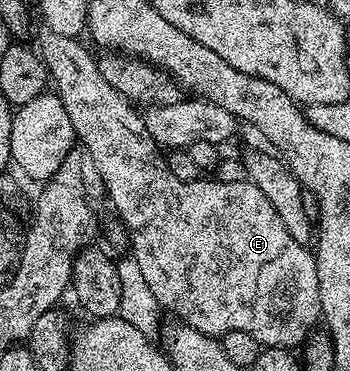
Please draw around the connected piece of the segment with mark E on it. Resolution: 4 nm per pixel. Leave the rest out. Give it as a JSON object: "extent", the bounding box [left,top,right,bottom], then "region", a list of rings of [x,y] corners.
{"extent":[36,26,322,350],"region":[[[45,26],[39,29],[36,51],[46,66],[53,91],[60,102],[64,102],[77,143],[92,154],[105,195],[108,200],[110,196],[126,227],[124,232],[128,237],[129,251],[140,264],[141,273],[156,302],[181,323],[200,330],[206,336],[221,338],[232,330],[244,330],[244,334],[252,334],[256,342],[268,348],[294,350],[297,344],[305,345],[315,331],[314,323],[319,323],[322,314],[314,252],[288,234],[272,202],[268,202],[258,187],[246,178],[199,178],[180,182],[180,178],[168,170],[159,144],[152,134],[148,134],[145,115],[119,92],[112,90],[112,86],[108,86],[101,77],[95,53],[90,53],[81,44],[81,39],[56,34],[56,30]]]}

